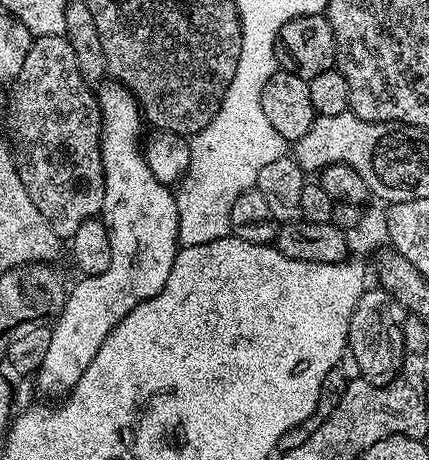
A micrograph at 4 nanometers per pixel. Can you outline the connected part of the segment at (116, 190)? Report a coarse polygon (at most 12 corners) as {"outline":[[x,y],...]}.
{"outline":[[99,85],[110,266],[65,295],[34,381],[63,397],[178,251],[188,138]]}

